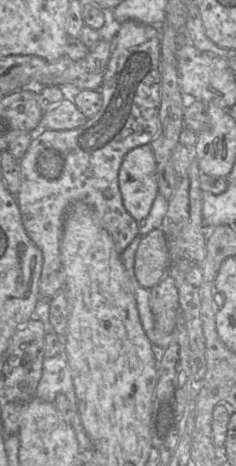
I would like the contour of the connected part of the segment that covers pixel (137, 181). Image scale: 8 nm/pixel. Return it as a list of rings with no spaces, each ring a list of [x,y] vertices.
[[[150,144],[137,146],[124,156],[119,169],[118,184],[126,211],[138,222],[145,220],[159,193],[156,161]]]

